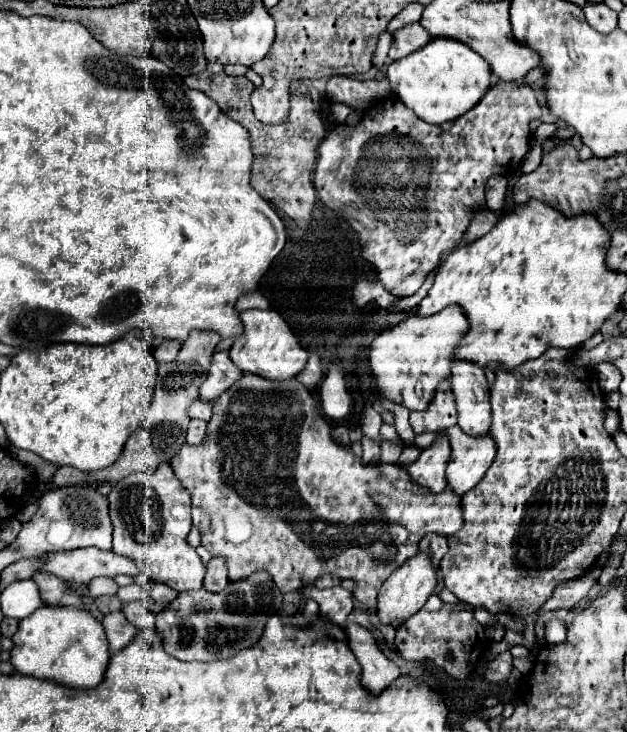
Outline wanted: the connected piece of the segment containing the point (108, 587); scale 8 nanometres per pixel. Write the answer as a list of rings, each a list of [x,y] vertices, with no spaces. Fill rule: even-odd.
[[[95,579],[88,585],[88,595],[99,597],[99,595],[117,595],[117,585],[111,579]]]

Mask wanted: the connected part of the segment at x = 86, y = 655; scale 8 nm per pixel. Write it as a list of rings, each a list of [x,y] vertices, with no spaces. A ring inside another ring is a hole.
[[[39,607],[29,617],[19,621],[13,643],[11,663],[17,673],[53,681],[57,685],[61,683],[71,689],[95,689],[103,681],[111,659],[101,621],[97,621],[89,611],[73,607]]]

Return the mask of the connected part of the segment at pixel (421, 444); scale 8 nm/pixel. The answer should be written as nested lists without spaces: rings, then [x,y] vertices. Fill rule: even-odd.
[[[457,425],[453,427],[447,427],[443,431],[438,433],[423,433],[416,435],[414,441],[411,444],[416,446],[420,450],[424,450],[426,446],[430,446],[439,435],[445,435],[451,443],[451,459],[447,463],[447,487],[453,489],[455,495],[465,495],[469,489],[475,487],[475,483],[481,481],[481,477],[485,475],[485,471],[489,469],[493,457],[495,457],[495,445],[491,441],[491,435],[485,435],[485,437],[471,437],[471,435],[465,435]]]

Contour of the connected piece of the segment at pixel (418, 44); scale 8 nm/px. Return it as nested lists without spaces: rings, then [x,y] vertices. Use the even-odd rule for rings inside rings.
[[[411,23],[401,27],[399,31],[393,33],[393,43],[391,43],[391,51],[389,57],[395,59],[403,59],[409,53],[415,53],[419,49],[423,49],[423,45],[427,45],[431,41],[429,33],[419,25],[419,23]]]

